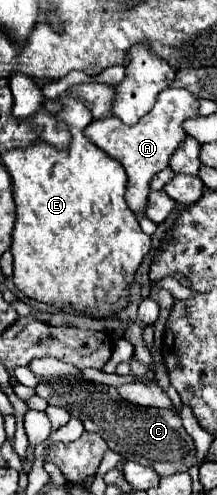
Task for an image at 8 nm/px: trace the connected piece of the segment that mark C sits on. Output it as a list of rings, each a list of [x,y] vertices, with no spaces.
[[[34,358],[28,368],[40,378],[40,384],[34,388],[40,398],[52,406],[66,408],[72,418],[78,418],[88,432],[100,434],[108,448],[118,452],[124,460],[134,460],[142,466],[154,468],[160,476],[188,472],[190,466],[198,464],[194,456],[194,440],[188,436],[174,410],[134,406],[122,400],[114,386],[90,382],[76,366],[54,358]]]

